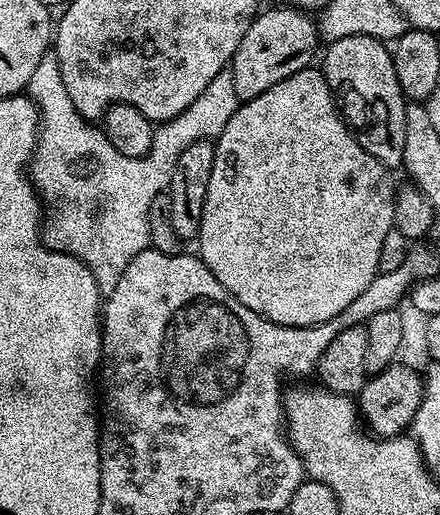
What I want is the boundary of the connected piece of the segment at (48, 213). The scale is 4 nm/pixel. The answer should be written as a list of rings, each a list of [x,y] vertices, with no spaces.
[[[46,53],[41,58],[38,68],[31,73],[26,92],[36,104],[39,116],[37,147],[29,161],[27,174],[43,204],[41,241],[50,251],[62,251],[83,261],[87,269],[91,269],[97,288],[102,293],[108,293],[115,289],[119,277],[123,277],[123,269],[127,269],[133,258],[149,247],[147,213],[151,209],[151,201],[155,201],[160,191],[168,188],[175,173],[175,161],[179,161],[179,153],[200,139],[216,140],[223,133],[227,121],[231,121],[237,112],[239,100],[235,93],[232,70],[218,73],[212,78],[211,85],[207,85],[207,89],[203,89],[203,93],[199,93],[199,97],[195,97],[195,101],[191,101],[191,105],[187,105],[179,117],[160,124],[153,132],[151,149],[143,157],[123,157],[123,153],[119,153],[119,149],[107,141],[104,130],[83,118],[79,109],[75,109],[71,96],[63,86],[63,73],[59,73],[56,55]]]

